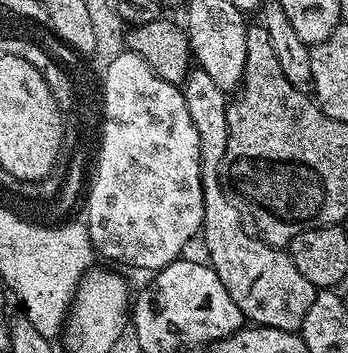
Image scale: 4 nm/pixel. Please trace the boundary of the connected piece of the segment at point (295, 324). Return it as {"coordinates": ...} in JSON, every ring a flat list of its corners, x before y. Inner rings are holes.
{"coordinates":[[196,67,190,68,189,75,183,82,183,92,187,111,191,111,191,123,195,123,195,131,199,131,205,208,200,236,205,237,205,249,209,252,208,264,212,265,219,279,223,279,227,295,235,299,235,307,239,307,246,322,263,329,297,333,308,309,311,308,311,303,315,303,315,295,319,292,317,286,303,279,299,267,291,263,284,248,267,244,256,232,248,233,245,230,246,214,240,208,237,210,221,194,220,185,223,185,223,181,219,176,219,166,223,163,223,155,227,151,229,134,225,114,227,94,221,90,219,83,211,80,207,71]]}

